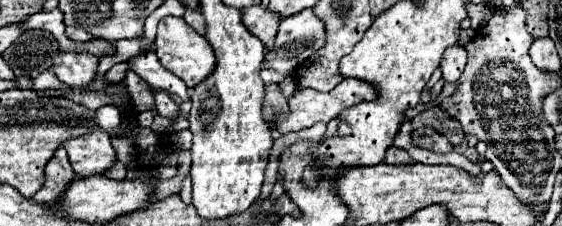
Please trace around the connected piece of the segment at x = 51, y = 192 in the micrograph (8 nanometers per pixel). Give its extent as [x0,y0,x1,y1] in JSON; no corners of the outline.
[33,147,75,205]

